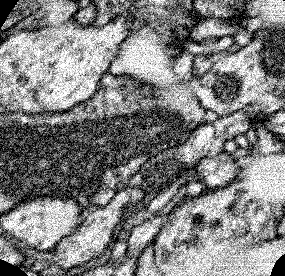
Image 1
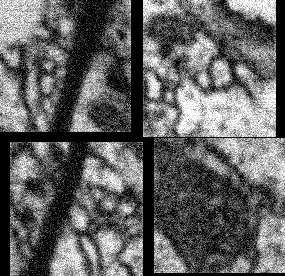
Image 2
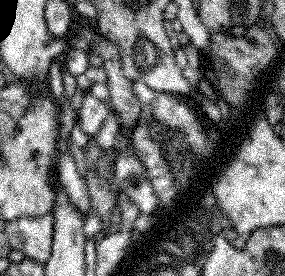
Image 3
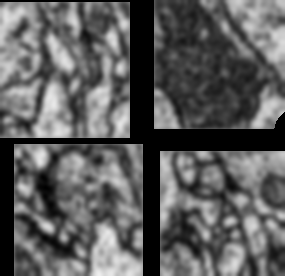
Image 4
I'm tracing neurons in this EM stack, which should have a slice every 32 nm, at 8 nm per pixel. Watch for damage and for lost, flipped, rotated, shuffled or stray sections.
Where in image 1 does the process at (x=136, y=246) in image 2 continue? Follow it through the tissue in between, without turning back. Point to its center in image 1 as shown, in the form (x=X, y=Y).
(x=39, y=221)

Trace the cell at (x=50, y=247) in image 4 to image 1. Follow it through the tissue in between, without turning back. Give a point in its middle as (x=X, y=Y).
(x=34, y=153)

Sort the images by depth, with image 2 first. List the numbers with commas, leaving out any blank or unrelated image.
2, 3, 4, 1

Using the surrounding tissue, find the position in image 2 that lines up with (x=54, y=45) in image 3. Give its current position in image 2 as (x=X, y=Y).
(x=17, y=73)

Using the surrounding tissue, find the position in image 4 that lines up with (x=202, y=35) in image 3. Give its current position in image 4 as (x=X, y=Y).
(x=44, y=157)

